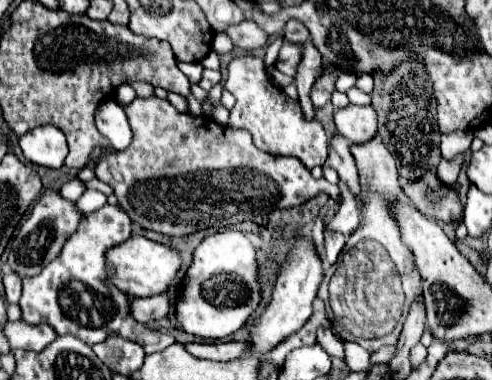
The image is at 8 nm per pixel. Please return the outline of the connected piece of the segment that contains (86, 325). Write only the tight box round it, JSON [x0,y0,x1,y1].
[22,206,174,354]

